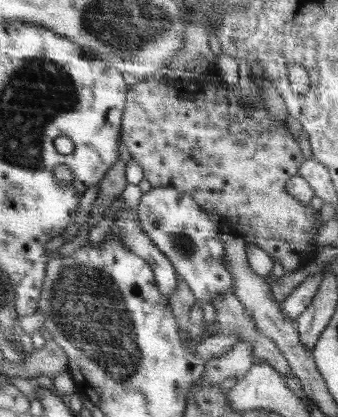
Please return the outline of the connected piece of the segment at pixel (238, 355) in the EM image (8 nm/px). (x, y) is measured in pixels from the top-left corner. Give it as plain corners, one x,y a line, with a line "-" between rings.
236,343
224,357
216,357
206,361
204,381
206,383
222,383
228,377
244,377
244,373
252,367
250,361
252,345

